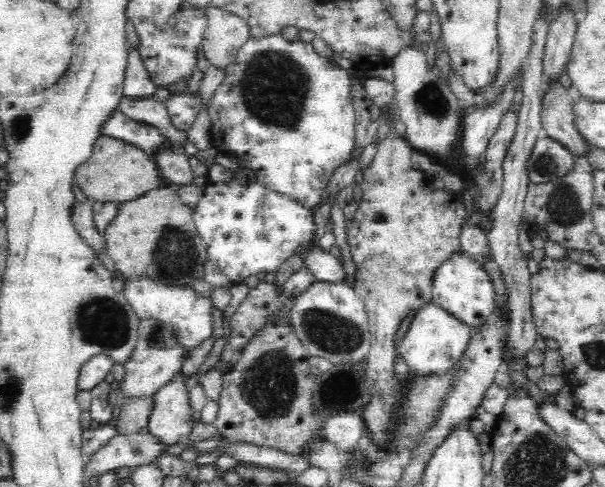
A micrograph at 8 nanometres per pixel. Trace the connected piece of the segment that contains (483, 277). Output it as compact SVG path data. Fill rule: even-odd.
M464 252L453 255L447 263L443 263L443 267L439 267L435 273L432 298L433 304L439 305L447 314L472 329L478 329L491 318L499 299L491 273Z

